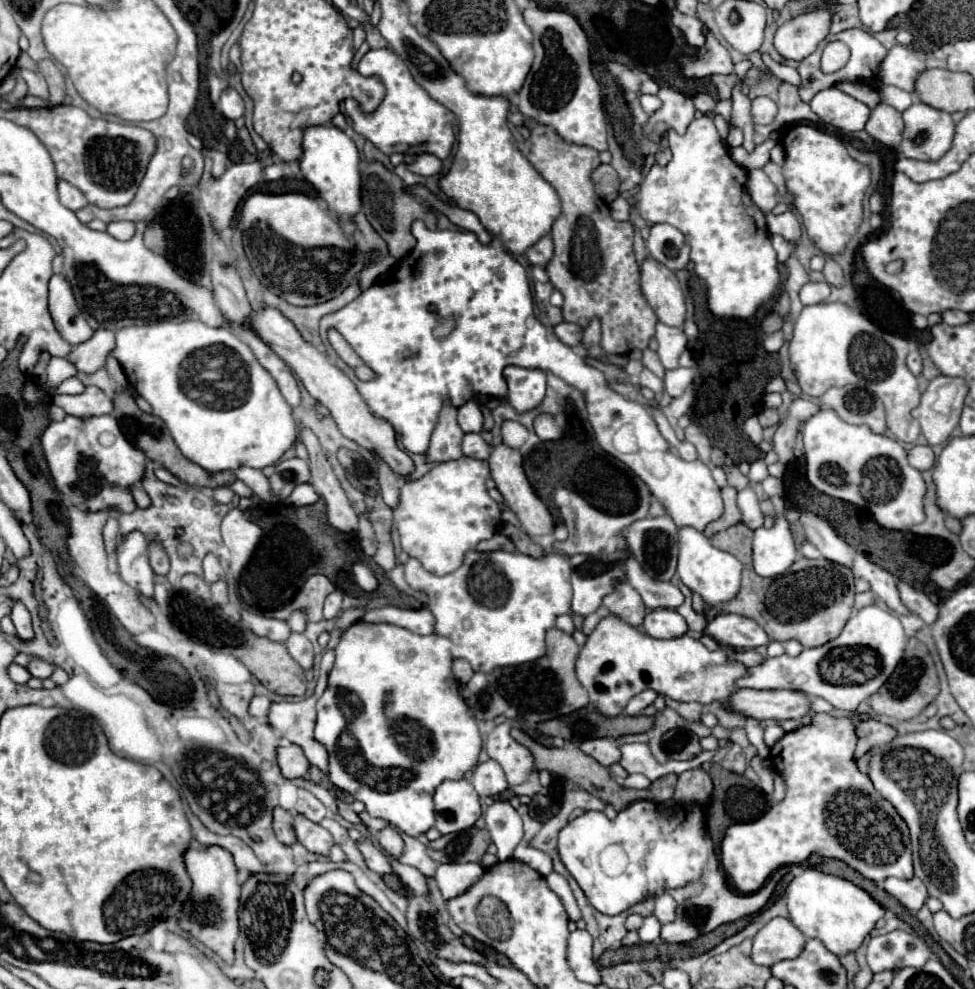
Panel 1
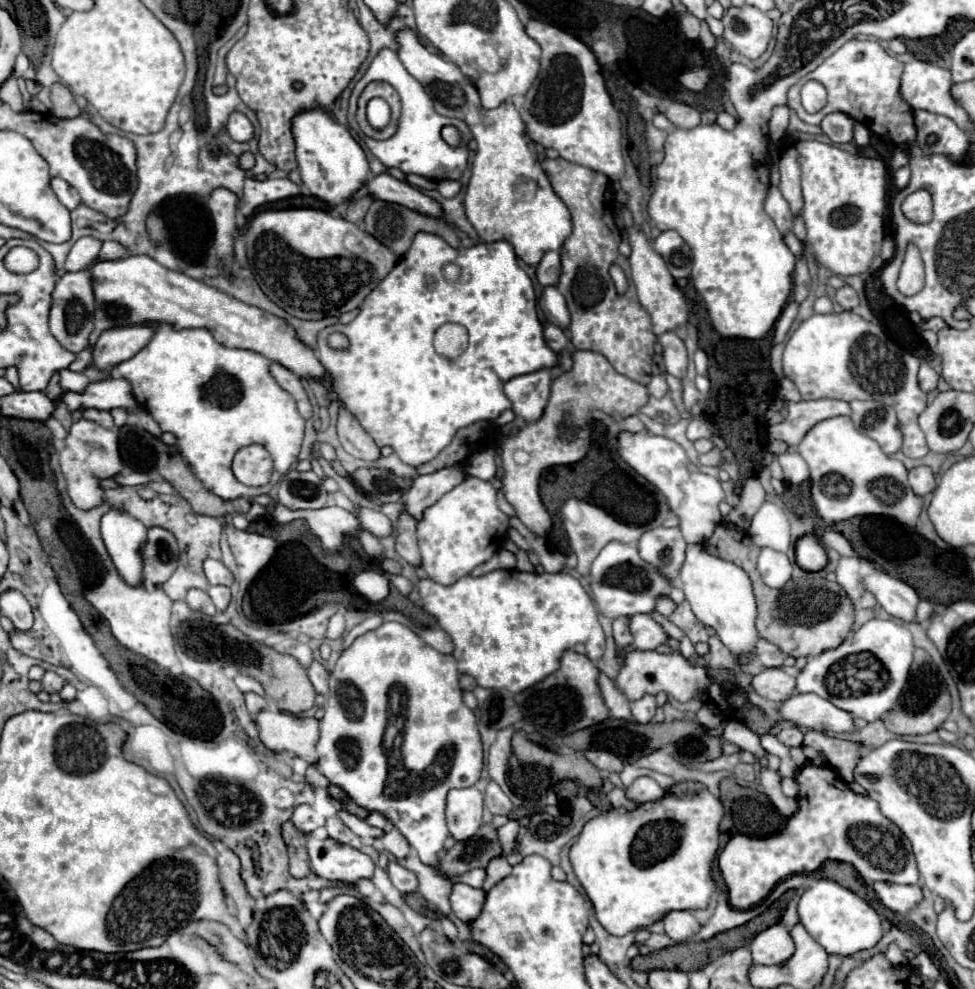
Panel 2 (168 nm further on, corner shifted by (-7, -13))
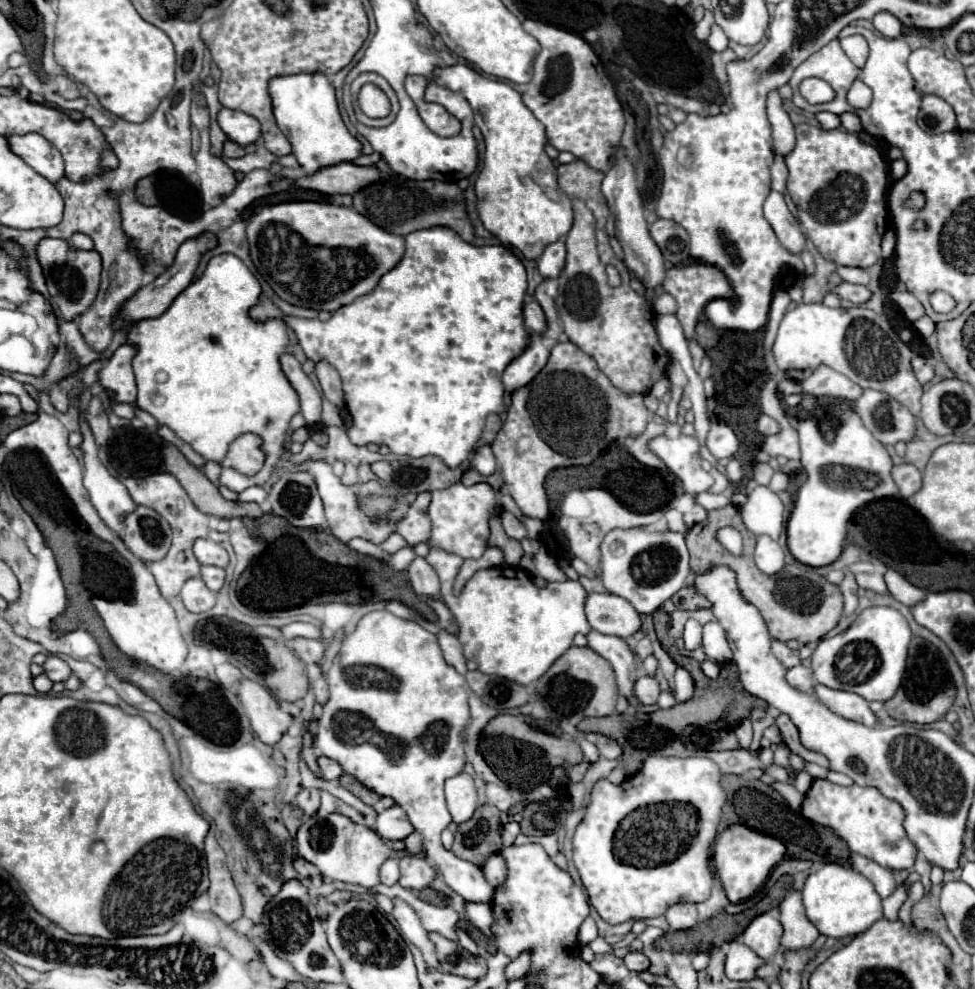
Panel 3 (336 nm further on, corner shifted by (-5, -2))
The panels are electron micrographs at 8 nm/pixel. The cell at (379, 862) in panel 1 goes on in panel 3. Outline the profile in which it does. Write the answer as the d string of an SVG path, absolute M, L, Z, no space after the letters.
M413 855L401 857L401 859L399 859L399 865L401 865L399 885L407 887L407 889L421 891L421 889L429 887L431 879L435 877L435 869L431 867L431 863L425 861L425 859L413 857Z

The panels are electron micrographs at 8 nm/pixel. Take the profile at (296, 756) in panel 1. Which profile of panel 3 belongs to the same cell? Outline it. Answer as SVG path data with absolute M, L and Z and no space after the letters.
M319 757L319 759L317 759L317 765L321 767L325 779L339 779L341 773L343 773L341 765L337 765L337 761L333 761L333 759L329 759L329 757Z

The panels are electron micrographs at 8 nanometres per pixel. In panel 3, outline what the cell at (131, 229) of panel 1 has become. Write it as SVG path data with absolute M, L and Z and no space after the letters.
M43 239L37 247L37 255L47 279L51 301L59 309L59 317L65 321L77 319L81 313L89 309L89 305L97 297L97 291L101 285L101 269L103 269L101 255L95 249L93 251L73 249L69 247L67 241L61 241L61 239Z

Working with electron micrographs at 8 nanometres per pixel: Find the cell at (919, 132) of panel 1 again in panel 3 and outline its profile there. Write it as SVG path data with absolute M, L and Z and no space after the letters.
M937 95L923 97L921 111L919 111L919 127L931 135L959 129L953 107Z

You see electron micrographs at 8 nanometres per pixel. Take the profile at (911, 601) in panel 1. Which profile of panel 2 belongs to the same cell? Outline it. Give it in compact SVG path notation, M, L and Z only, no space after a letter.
M873 572L871 576L865 576L863 584L865 590L877 598L877 602L885 608L889 616L899 618L903 622L915 620L915 608L919 604L919 596L909 584L885 572Z

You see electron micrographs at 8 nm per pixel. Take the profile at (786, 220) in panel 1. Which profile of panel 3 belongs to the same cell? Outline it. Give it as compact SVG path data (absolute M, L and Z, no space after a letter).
M773 91L767 99L767 113L773 127L773 151L775 155L787 157L795 149L795 125L783 109L783 101L777 91Z

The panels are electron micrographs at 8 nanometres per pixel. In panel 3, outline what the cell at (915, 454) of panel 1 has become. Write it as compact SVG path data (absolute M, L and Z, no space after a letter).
M911 463L895 465L893 467L893 479L895 479L895 483L897 483L897 487L899 487L903 497L915 495L921 489L921 485L923 485L921 471L915 465L911 465Z

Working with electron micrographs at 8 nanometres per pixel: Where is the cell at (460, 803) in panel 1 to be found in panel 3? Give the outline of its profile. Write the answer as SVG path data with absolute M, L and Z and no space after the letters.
M467 773L455 775L445 781L447 807L455 823L465 823L473 817L477 809L477 789L473 777Z

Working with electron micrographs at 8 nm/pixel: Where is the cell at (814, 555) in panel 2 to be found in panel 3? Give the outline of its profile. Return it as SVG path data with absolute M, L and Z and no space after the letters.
M835 401L827 411L837 421L833 441L825 441L815 417L799 421L801 463L807 471L807 483L803 483L795 495L795 507L787 521L787 545L791 555L811 567L829 565L841 555L847 521L857 507L899 493L891 477L891 455L869 429L865 429L851 405Z

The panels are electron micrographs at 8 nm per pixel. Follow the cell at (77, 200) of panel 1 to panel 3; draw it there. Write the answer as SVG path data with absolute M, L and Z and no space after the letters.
M27 133L25 137L7 137L11 143L11 149L39 175L43 175L47 181L57 183L65 177L65 163L61 153L49 145L41 135Z

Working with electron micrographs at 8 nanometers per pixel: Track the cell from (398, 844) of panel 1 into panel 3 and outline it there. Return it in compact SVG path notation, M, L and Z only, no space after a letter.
M397 805L383 809L377 815L377 823L375 823L375 831L389 841L401 841L405 837L409 837L413 833L413 825L409 823L409 819L405 817L405 811Z

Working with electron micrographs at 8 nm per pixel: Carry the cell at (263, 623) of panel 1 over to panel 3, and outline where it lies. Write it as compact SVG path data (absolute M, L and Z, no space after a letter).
M297 637L297 639L287 641L287 647L291 651L295 651L297 657L305 663L319 663L321 657L325 655L325 645L321 641L315 641L315 639Z

